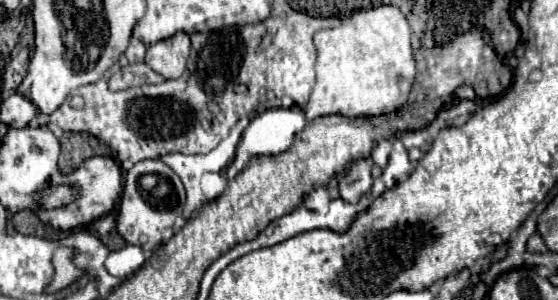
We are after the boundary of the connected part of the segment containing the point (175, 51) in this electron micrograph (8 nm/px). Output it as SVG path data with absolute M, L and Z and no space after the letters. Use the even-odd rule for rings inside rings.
M176 33L168 41L158 41L148 47L146 63L166 79L178 79L190 55L190 37L186 33Z

